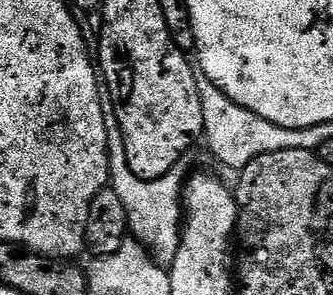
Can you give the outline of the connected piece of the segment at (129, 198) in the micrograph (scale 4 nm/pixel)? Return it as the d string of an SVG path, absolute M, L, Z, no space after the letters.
M118 129L107 132L107 148L111 158L110 186L114 187L117 197L121 197L121 205L125 205L125 213L129 217L129 231L135 242L147 249L148 255L160 265L169 265L175 259L179 248L181 224L185 219L183 209L183 189L185 175L176 169L159 179L138 179L131 172L127 158L123 152L123 138Z

